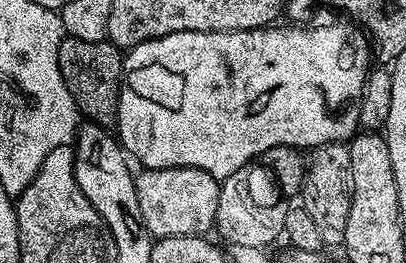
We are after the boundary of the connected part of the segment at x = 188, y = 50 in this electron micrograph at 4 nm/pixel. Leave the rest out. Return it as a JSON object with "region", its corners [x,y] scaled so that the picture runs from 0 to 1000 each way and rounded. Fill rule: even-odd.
{"region":[[[837,76],[830,99],[759,99],[768,91],[707,91],[709,99],[690,99],[692,91],[672,91],[650,103],[648,114],[579,114],[576,122],[429,122],[411,129],[397,144],[372,144],[350,167],[323,179],[303,209],[300,232],[305,243],[305,274],[296,300],[296,376],[291,380],[291,426],[286,430],[286,471],[281,483],[283,506],[291,513],[291,536],[308,574],[328,605],[337,601],[347,620],[342,624],[357,646],[387,646],[389,639],[488,639],[517,654],[517,669],[527,669],[534,684],[564,677],[576,654],[601,646],[608,635],[608,616],[621,616],[650,589],[658,570],[677,555],[724,555],[732,563],[776,563],[781,555],[808,555],[818,540],[835,540],[840,548],[855,544],[860,529],[879,506],[887,479],[887,384],[892,380],[892,350],[897,323],[906,300],[906,274],[911,262],[911,163],[904,129],[884,95],[869,91],[857,76]]]}

